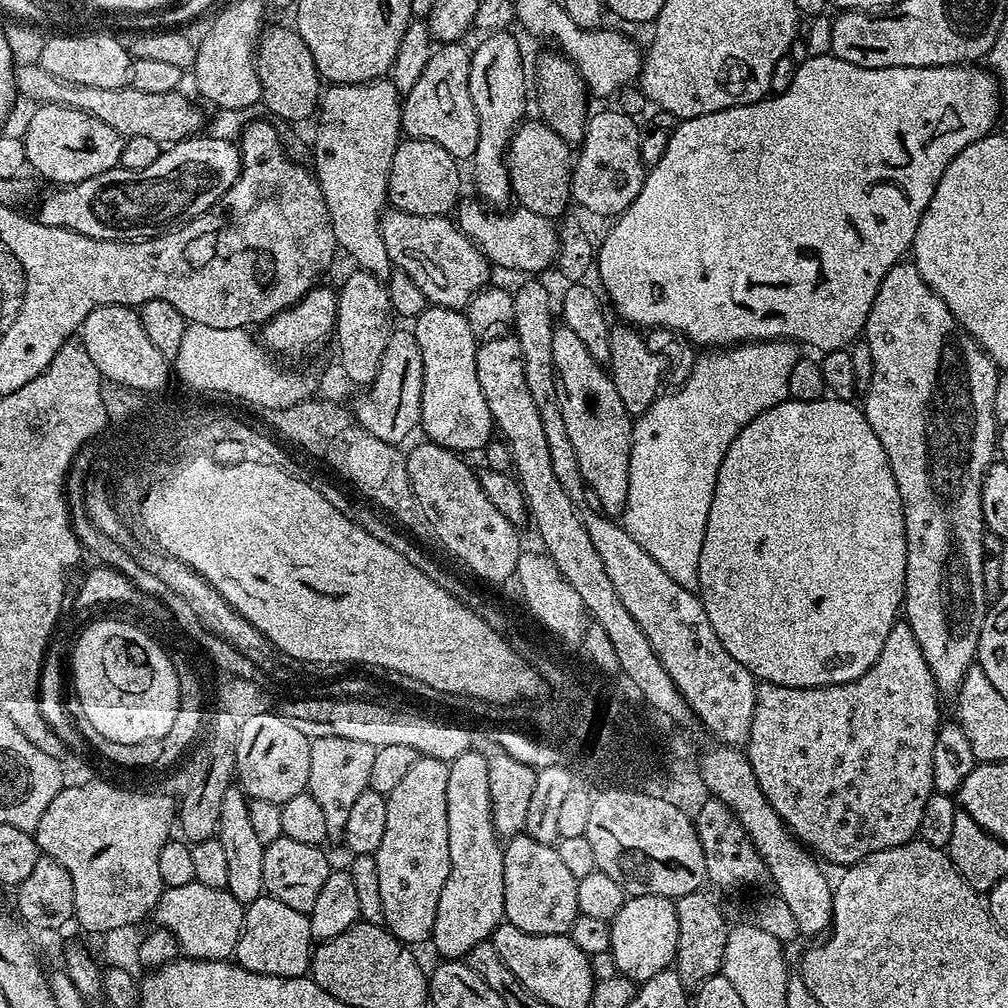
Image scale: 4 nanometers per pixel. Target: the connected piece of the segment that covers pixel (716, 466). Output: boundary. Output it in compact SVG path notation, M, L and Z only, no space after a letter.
M781 338L705 351L686 382L672 390L676 392L660 394L645 412L635 417L622 523L634 542L638 542L674 582L699 589L698 558L702 554L702 538L706 538L706 518L710 518L710 502L714 498L722 458L726 458L726 450L730 450L730 442L738 438L742 426L789 399L788 379L790 370L794 370L797 360L801 359L799 350L793 341Z

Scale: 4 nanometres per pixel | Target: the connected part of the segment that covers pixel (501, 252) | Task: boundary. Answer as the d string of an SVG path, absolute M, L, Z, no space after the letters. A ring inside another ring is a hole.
M472 198L469 204L463 204L459 205L454 219L460 229L478 245L489 265L496 267L497 264L512 272L532 272L528 274L540 274L536 272L544 272L555 265L560 249L560 234L553 221L519 206L513 207L513 212L497 212L489 210L476 198Z

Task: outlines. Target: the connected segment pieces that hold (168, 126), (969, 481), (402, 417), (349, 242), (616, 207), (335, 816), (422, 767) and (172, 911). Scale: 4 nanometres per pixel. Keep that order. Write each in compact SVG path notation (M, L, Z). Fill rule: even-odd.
M38 62L34 64L20 64L16 69L16 91L21 97L28 100L36 100L37 105L61 104L74 110L88 112L98 122L106 122L110 130L114 130L122 138L154 138L162 146L176 144L180 140L186 140L189 136L197 135L205 125L206 118L203 118L198 105L188 96L183 96L183 91L177 90L166 94L146 94L143 90L134 90L130 87L107 88L106 86L78 86L66 82L62 78L54 78Z
M912 262L895 264L882 278L862 338L870 346L872 359L870 386L863 393L864 417L886 450L904 507L906 582L902 616L920 644L937 689L956 694L976 660L982 622L990 607L990 595L984 589L982 482L998 456L994 398L1001 373L979 342L950 314L946 302L926 286Z
M396 330L392 332L376 377L365 392L368 393L365 396L358 397L356 408L354 407L357 423L364 427L366 431L369 431L374 438L381 439L382 442L397 446L403 445L403 440L412 431L417 431L420 423L420 411L422 410L422 350L418 350L415 331L399 332L399 330Z
M391 79L367 80L361 84L329 83L323 89L318 105L320 125L316 128L316 141L311 141L310 144L314 165L316 164L314 175L324 195L338 247L353 256L357 269L368 272L383 282L387 281L393 267L390 254L386 254L386 242L382 242L380 218L386 211L390 162L402 139L401 107L402 94Z
M596 112L588 118L584 141L578 145L572 165L572 198L596 216L615 218L638 198L646 169L642 162L639 128L624 112Z
M318 738L312 740L310 746L310 778L307 791L317 800L319 808L326 817L328 840L339 841L344 834L346 817L357 800L369 788L370 769L374 763L374 746L366 746L366 742L353 742L350 738Z
M420 756L410 766L410 770L394 786L392 792L387 793L388 805L386 806L386 831L382 834L382 846L378 846L375 852L376 865L378 866L378 887L382 893L382 910L384 911L384 924L393 936L409 946L417 946L429 939L434 930L434 914L438 914L438 898L442 894L442 886L446 886L446 878L450 874L450 842L448 841L448 831L446 830L446 782L448 781L448 764L438 758Z
M195 882L186 886L174 886L165 888L160 894L160 901L156 903L154 917L161 929L167 930L170 935L180 943L180 951L185 957L194 960L228 960L238 946L238 938L242 934L242 922L244 921L245 905L234 898L227 888L215 888L214 886L202 886Z

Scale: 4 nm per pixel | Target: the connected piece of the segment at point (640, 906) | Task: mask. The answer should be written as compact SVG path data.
M628 896L622 910L611 920L610 951L614 954L617 973L637 982L654 978L654 974L669 971L676 963L678 950L678 914L676 902L668 896Z

